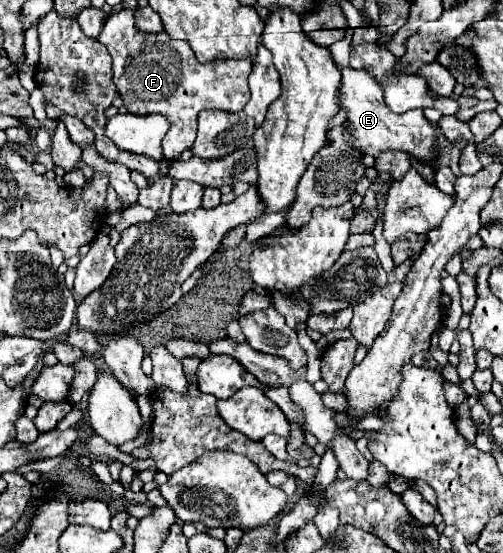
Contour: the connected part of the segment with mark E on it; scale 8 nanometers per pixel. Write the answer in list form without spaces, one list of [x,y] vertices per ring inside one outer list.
[[[336,63],[336,67],[342,71],[342,83],[338,89],[338,99],[340,99],[340,109],[346,111],[346,127],[348,127],[348,135],[350,141],[356,149],[362,149],[364,153],[378,157],[378,153],[388,151],[388,149],[400,149],[408,155],[412,155],[414,159],[432,163],[436,169],[440,167],[450,167],[456,176],[460,176],[459,159],[464,147],[468,141],[463,140],[457,145],[448,143],[442,137],[442,131],[438,129],[438,125],[432,125],[422,109],[412,109],[408,113],[392,113],[388,109],[388,105],[382,101],[382,89],[378,89],[374,77],[370,77],[370,73],[362,73],[350,67],[342,67]]]

